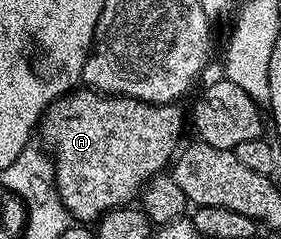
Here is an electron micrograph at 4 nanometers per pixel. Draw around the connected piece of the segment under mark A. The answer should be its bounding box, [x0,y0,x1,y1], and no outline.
[39,87,181,223]

